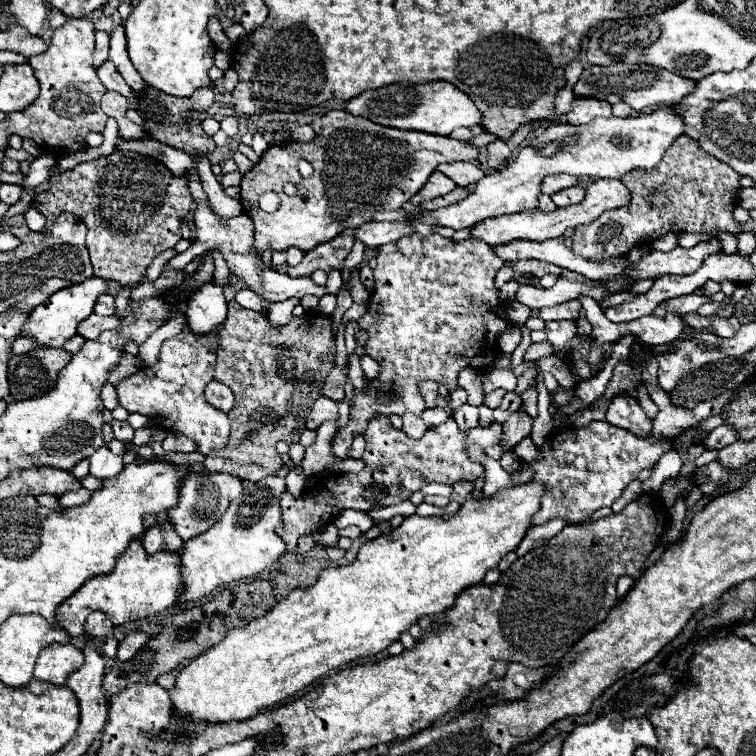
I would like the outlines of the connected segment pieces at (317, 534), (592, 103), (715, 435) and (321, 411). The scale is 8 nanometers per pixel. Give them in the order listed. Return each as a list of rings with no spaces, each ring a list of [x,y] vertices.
[[[331,524],[331,526],[325,526],[323,530],[311,532],[311,538],[321,546],[335,546],[339,540],[339,530],[335,524]]]
[[[575,98],[571,104],[571,112],[567,112],[567,122],[569,124],[587,124],[595,116],[609,118],[611,116],[611,104],[601,102],[597,98]]]
[[[721,424],[717,426],[709,436],[707,436],[707,442],[705,442],[705,448],[715,448],[715,450],[721,450],[723,446],[731,444],[737,440],[737,432],[735,428],[731,428],[731,424]]]
[[[319,396],[311,408],[311,414],[307,418],[307,428],[317,430],[323,422],[327,420],[337,420],[339,418],[339,402],[331,400],[327,396]]]

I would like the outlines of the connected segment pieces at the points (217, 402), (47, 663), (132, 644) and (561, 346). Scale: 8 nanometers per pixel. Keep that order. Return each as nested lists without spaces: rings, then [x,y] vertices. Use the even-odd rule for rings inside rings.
[[[211,380],[205,388],[205,398],[209,404],[213,404],[215,408],[223,410],[223,412],[229,412],[233,408],[233,402],[235,402],[235,396],[231,392],[231,388],[227,388],[227,384],[219,382],[219,380]]]
[[[51,644],[41,650],[35,664],[35,678],[63,686],[67,676],[83,664],[83,652],[73,644]]]
[[[129,634],[129,636],[125,636],[125,640],[119,644],[119,648],[117,648],[117,660],[119,662],[125,662],[125,660],[129,660],[129,658],[133,658],[135,656],[135,652],[141,648],[141,646],[145,646],[145,642],[147,642],[147,634]]]
[[[557,320],[545,324],[547,340],[553,344],[553,354],[563,354],[567,348],[567,342],[577,336],[577,324],[573,320]]]

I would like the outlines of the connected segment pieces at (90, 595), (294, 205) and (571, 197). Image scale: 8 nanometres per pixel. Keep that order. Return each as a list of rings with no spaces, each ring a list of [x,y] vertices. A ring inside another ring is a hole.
[[[133,540],[127,546],[127,552],[119,558],[113,572],[109,572],[107,576],[93,576],[93,580],[87,580],[87,584],[83,584],[83,588],[79,588],[79,592],[75,592],[71,600],[65,600],[59,606],[57,618],[59,624],[71,636],[83,636],[83,624],[93,610],[107,612],[113,624],[119,626],[171,608],[179,600],[181,590],[181,554],[157,552],[155,556],[147,556],[147,550],[143,548],[141,540]]]
[[[359,116],[357,122],[351,120],[351,128],[347,130],[333,128],[329,134],[315,134],[309,142],[285,140],[271,144],[261,160],[243,176],[239,186],[245,212],[255,224],[255,250],[263,252],[267,246],[273,246],[273,250],[299,246],[307,252],[317,244],[333,240],[343,230],[359,228],[375,212],[399,210],[425,186],[439,164],[455,160],[475,162],[479,154],[481,150],[465,140],[425,132],[399,132],[397,128],[383,128],[365,116]],[[299,158],[313,164],[313,176],[303,178],[299,174]],[[287,182],[297,184],[295,198],[283,194]],[[265,192],[275,192],[281,198],[281,206],[273,214],[259,208],[257,200]]]
[[[571,186],[571,188],[565,188],[565,190],[559,190],[555,194],[551,194],[553,202],[557,206],[573,206],[573,204],[579,204],[583,198],[585,198],[585,190],[581,186]]]

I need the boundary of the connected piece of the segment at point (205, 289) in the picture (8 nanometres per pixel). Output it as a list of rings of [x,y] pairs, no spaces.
[[[207,282],[189,298],[187,304],[189,308],[185,316],[195,334],[207,334],[223,326],[227,316],[227,300],[223,294],[223,286]]]

